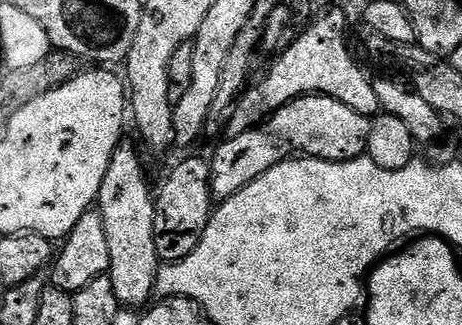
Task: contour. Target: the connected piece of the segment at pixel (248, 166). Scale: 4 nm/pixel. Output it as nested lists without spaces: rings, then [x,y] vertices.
[[[301,96],[288,102],[279,112],[256,128],[244,134],[223,139],[223,144],[209,157],[210,185],[215,201],[232,198],[244,186],[260,178],[272,166],[291,159],[295,154],[305,154],[315,160],[356,160],[368,146],[371,117],[356,114],[331,96]]]

